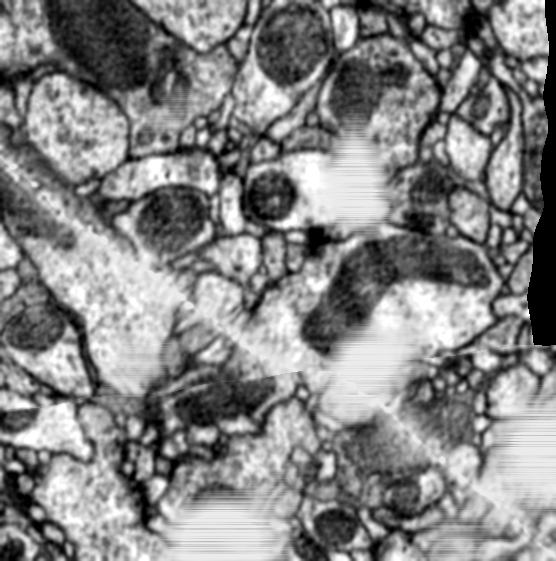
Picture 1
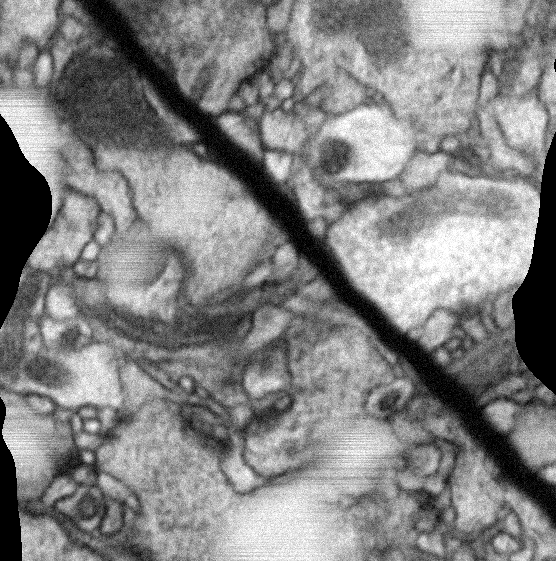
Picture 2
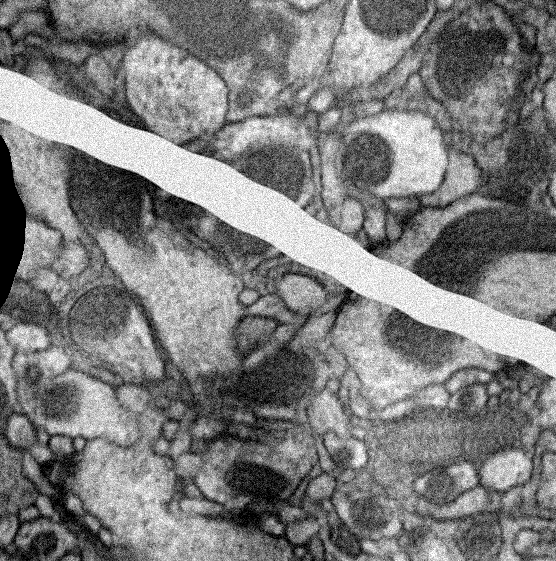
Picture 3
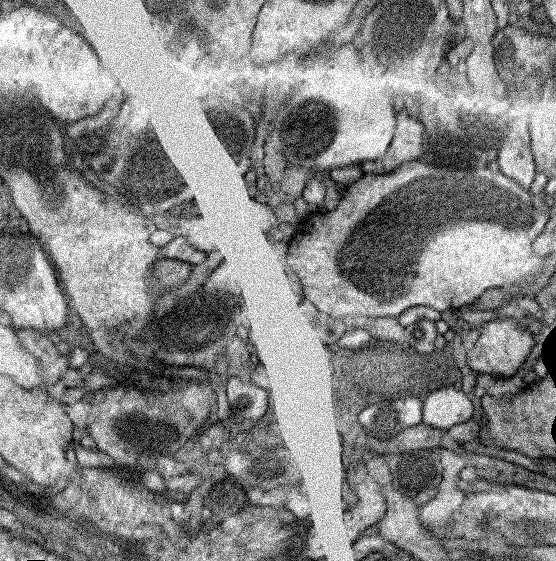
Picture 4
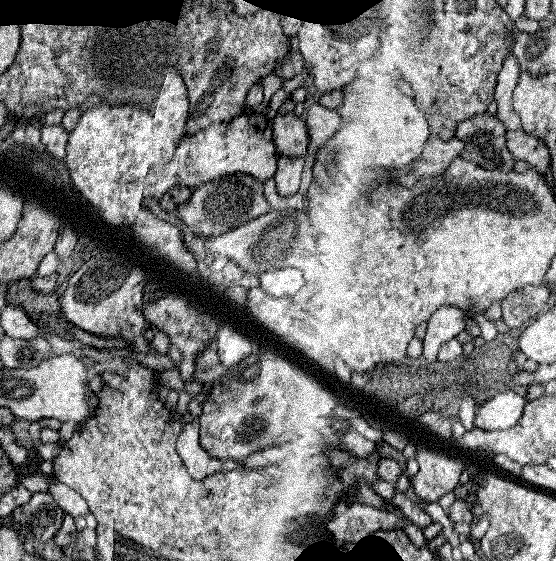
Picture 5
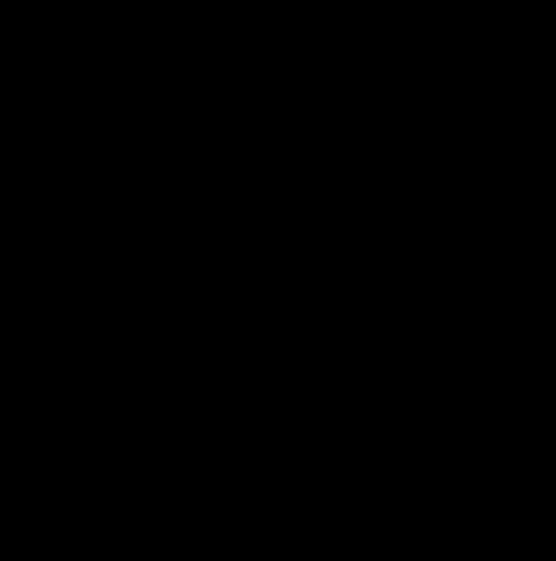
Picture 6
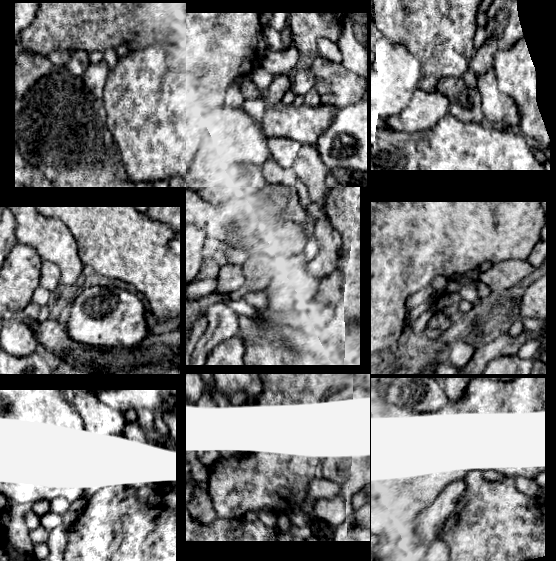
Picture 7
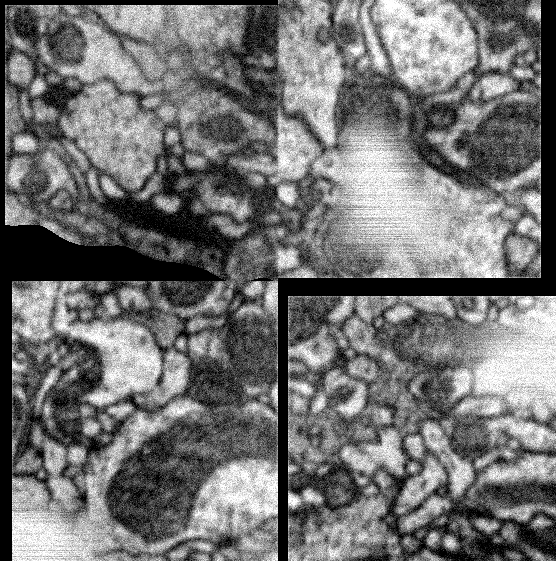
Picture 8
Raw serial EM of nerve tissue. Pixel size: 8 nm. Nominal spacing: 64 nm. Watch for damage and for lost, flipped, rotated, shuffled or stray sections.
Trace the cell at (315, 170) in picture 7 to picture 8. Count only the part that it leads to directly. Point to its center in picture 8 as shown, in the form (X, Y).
(91, 428)

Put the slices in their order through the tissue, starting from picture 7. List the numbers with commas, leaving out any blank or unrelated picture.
7, 2, 5, 1, 3, 4, 8

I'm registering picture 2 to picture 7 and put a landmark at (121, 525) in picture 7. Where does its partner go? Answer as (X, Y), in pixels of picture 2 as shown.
(166, 444)

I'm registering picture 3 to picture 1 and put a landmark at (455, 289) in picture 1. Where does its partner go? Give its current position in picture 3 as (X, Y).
(553, 258)

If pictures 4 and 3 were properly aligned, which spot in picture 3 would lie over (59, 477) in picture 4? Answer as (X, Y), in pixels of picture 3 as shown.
(160, 532)

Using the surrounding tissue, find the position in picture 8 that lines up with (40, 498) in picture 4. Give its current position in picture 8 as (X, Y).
(127, 205)

